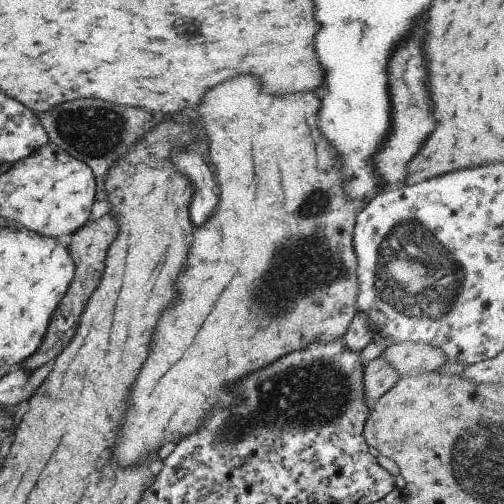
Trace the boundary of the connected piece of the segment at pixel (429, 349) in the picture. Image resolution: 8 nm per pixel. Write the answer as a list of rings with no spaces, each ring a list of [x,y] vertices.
[[[429,341],[393,343],[383,350],[382,356],[400,377],[435,371],[447,361],[445,352]]]

